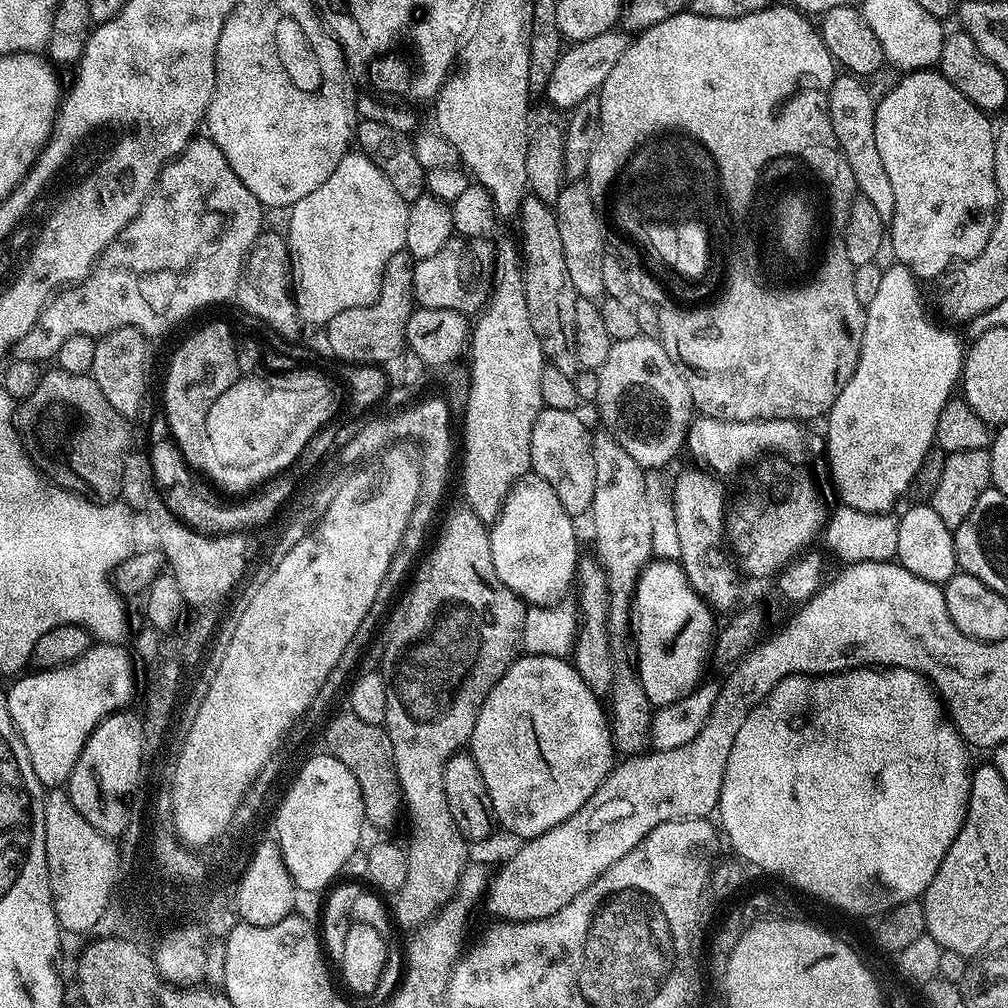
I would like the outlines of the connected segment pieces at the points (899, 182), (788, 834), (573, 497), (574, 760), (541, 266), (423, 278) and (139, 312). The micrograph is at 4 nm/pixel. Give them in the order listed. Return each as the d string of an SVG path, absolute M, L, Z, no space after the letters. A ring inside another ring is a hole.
M939 70L910 72L899 78L901 80L884 97L879 97L874 118L874 142L878 142L878 155L882 158L882 166L886 166L886 178L890 178L890 186L894 189L894 214L890 221L890 239L897 261L905 268L909 268L913 276L936 278L947 272L957 262L972 260L980 256L986 242L990 242L990 234L996 225L996 213L1000 207L1000 191L996 185L996 167L994 166L996 134L994 124L988 121L991 120L989 113L967 100Z
M850 668L846 672L832 672L829 676L787 676L770 690L764 701L749 712L742 730L730 746L730 758L726 762L724 781L718 805L719 823L722 832L728 835L731 851L747 861L749 865L764 864L786 872L792 880L799 881L804 888L819 892L821 896L831 893L837 904L857 911L876 911L877 908L898 906L907 900L920 900L930 886L938 866L950 850L964 816L968 813L968 768L969 745L964 743L960 732L952 723L937 691L925 677L905 668ZM828 856L832 856L832 886L824 883L824 871L828 868Z
M543 407L530 434L531 471L554 486L558 502L573 518L580 518L583 512L591 513L595 486L593 433L578 417L576 412Z
M524 654L512 661L506 674L490 690L486 702L482 702L482 710L478 710L470 751L478 762L478 770L482 770L486 790L490 790L497 825L519 838L540 836L570 819L596 793L614 767L612 729L605 705L586 686L575 663L563 656Z
M528 194L520 204L519 220L523 233L523 246L520 246L524 269L523 290L526 293L530 326L538 337L545 361L557 366L562 374L573 377L580 368L574 350L574 313L579 296L567 273L555 211L538 197Z
M453 238L425 260L414 264L414 294L416 303L422 308L441 308L465 314L479 313L492 295L492 272L496 269L497 249L492 248L493 241L485 238L470 240Z
M197 135L195 138L189 140L187 146L181 150L179 156L175 156L175 158L165 164L159 178L156 179L152 193L144 201L140 213L100 253L100 256L92 266L91 272L83 280L57 291L49 299L48 303L40 311L40 317L36 320L36 325L22 339L17 341L16 344L13 344L10 351L11 355L17 360L51 361L58 354L58 346L62 346L62 342L66 342L66 338L70 338L73 334L86 334L87 336L99 338L108 332L113 332L119 328L129 328L130 326L139 326L140 328L148 329L148 332L160 332L160 329L164 329L170 322L177 320L177 317L184 316L185 312L196 308L196 305L204 304L205 301L218 300L220 297L228 295L228 292L232 290L232 284L235 284L236 271L239 267L240 259L248 256L249 252L252 251L252 246L255 244L256 239L260 237L262 231L260 223L263 222L264 215L266 215L265 209L258 202L258 198L254 198L254 194L250 194L250 190L246 190L246 186L242 186L238 174L234 174L234 170L230 170L230 162L226 162L222 150L218 150L216 143L209 140L207 135Z

